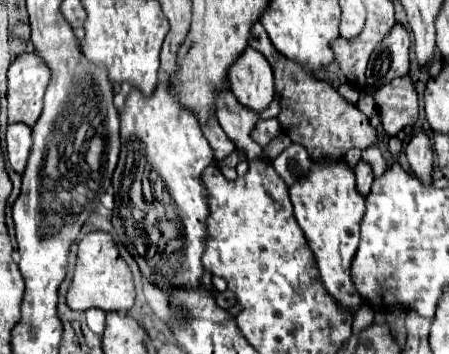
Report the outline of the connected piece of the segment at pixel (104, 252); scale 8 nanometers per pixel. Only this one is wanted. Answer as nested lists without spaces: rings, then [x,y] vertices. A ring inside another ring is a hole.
[[[104,231],[86,233],[78,243],[78,261],[66,295],[68,307],[74,311],[86,311],[90,307],[98,307],[102,311],[124,313],[134,305],[134,297],[136,293],[134,293],[132,271],[128,263],[120,257],[112,235]]]

